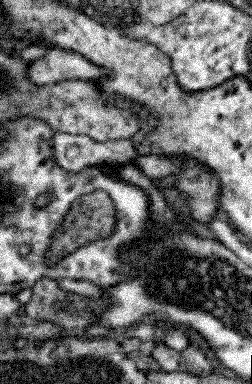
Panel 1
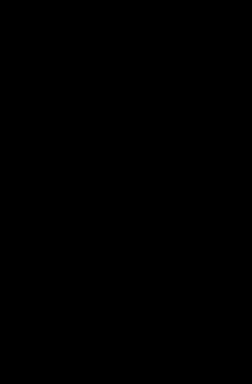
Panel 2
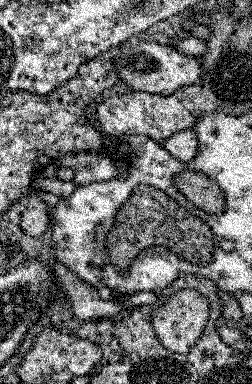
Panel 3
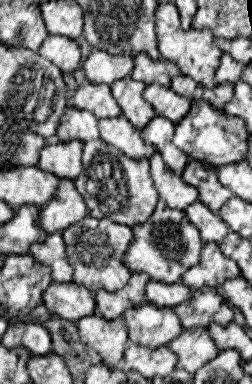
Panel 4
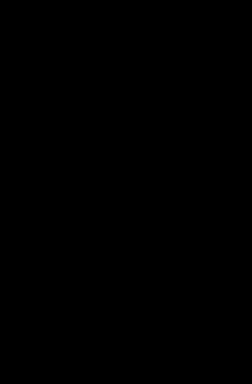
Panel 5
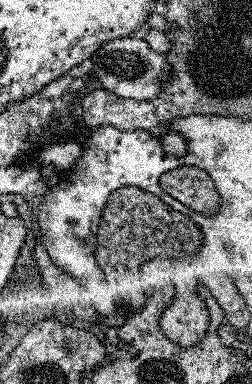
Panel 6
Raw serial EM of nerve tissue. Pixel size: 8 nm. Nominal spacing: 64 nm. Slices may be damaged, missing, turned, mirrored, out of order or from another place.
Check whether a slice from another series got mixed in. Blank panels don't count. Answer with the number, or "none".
4

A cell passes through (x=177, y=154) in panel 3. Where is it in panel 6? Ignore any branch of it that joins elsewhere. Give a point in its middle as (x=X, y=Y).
(x=173, y=143)

